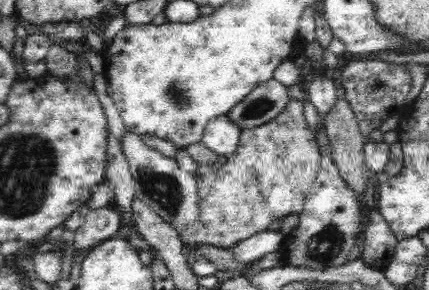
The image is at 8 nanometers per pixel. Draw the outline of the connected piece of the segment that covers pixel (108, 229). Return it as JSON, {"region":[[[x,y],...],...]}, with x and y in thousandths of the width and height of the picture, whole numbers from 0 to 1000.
{"region":[[[242,710],[207,724],[196,769],[175,797],[177,859],[205,859],[256,824],[277,793],[282,752],[261,714]]]}

